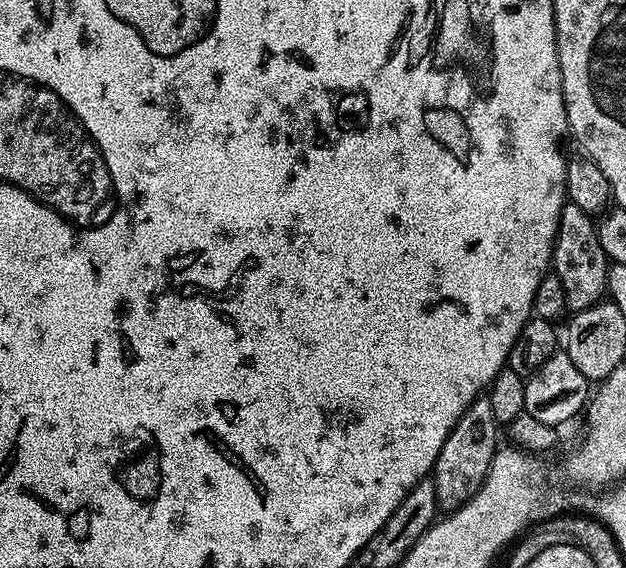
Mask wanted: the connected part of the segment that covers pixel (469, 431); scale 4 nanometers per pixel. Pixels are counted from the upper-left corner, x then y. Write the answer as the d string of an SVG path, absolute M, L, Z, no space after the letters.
M478 396L466 408L466 412L462 412L458 424L454 424L454 428L446 436L434 467L437 500L441 511L455 510L483 484L488 474L488 465L494 460L498 449L496 429L498 423L487 396Z

